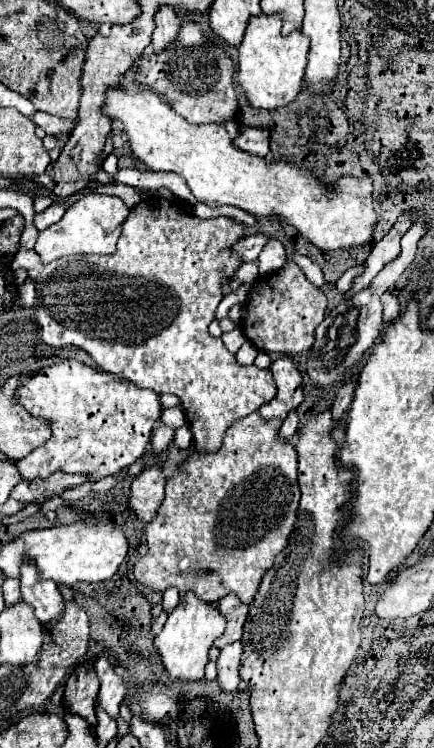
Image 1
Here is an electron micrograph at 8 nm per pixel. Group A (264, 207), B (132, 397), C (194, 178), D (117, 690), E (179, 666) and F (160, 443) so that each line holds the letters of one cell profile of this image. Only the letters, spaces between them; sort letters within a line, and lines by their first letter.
A C
B
D
E
F

